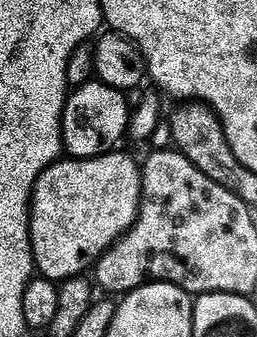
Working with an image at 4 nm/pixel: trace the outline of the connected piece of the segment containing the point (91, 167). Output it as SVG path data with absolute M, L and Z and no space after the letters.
M112 150L106 156L95 156L92 160L65 160L56 162L43 171L39 181L35 183L29 209L30 249L34 267L40 277L54 282L70 280L73 276L81 276L94 269L103 253L112 248L134 224L137 215L136 204L141 196L137 164L134 164L123 150Z

